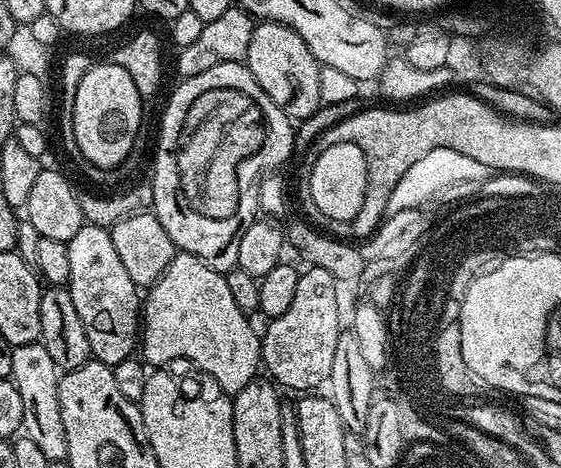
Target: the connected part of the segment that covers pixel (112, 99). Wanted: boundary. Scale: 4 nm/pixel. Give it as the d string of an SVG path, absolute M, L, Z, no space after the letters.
M110 62L92 63L87 73L81 78L72 108L73 136L81 154L95 167L118 169L123 159L131 155L134 140L141 134L139 127L143 124L143 104L145 104L145 98L137 90L137 82L129 78L129 70Z

